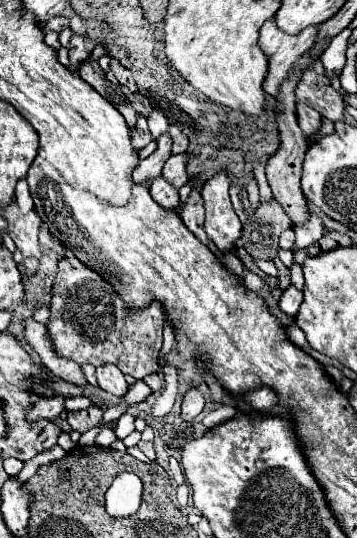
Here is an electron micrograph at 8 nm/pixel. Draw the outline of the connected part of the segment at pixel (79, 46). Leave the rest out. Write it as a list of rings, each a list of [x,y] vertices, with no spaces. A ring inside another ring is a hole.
[[[71,35],[71,45],[69,45],[69,61],[73,67],[79,67],[81,61],[85,61],[85,57],[89,57],[87,49],[85,49],[85,39],[81,35]]]

